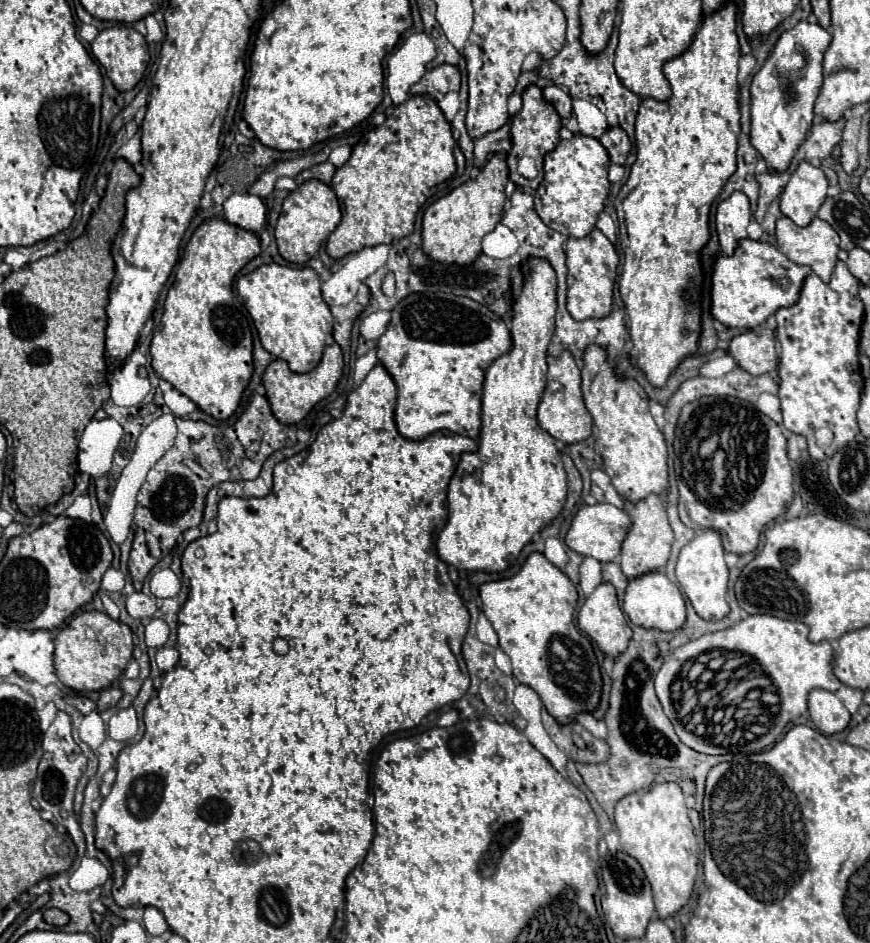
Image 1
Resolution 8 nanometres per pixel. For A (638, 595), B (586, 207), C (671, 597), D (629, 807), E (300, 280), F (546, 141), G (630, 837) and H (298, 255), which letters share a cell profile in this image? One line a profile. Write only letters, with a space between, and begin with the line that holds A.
A C
B
D G
E
F
H

